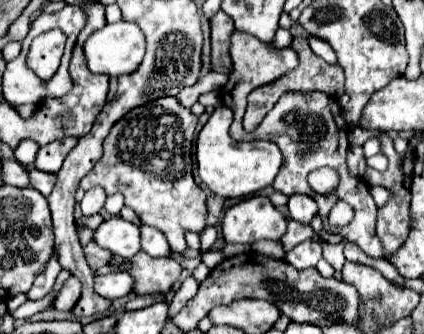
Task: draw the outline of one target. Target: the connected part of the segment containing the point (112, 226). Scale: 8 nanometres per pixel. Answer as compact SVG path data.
M121 216L103 220L101 226L93 230L93 242L123 258L131 258L141 250L139 228L131 222L125 222Z

